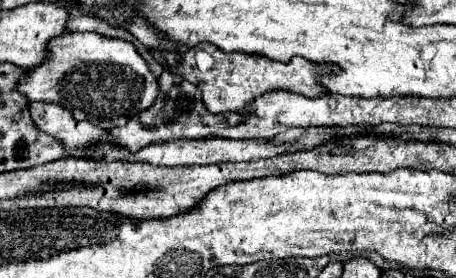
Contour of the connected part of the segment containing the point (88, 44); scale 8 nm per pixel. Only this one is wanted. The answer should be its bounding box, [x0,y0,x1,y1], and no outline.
[16,33,158,129]

